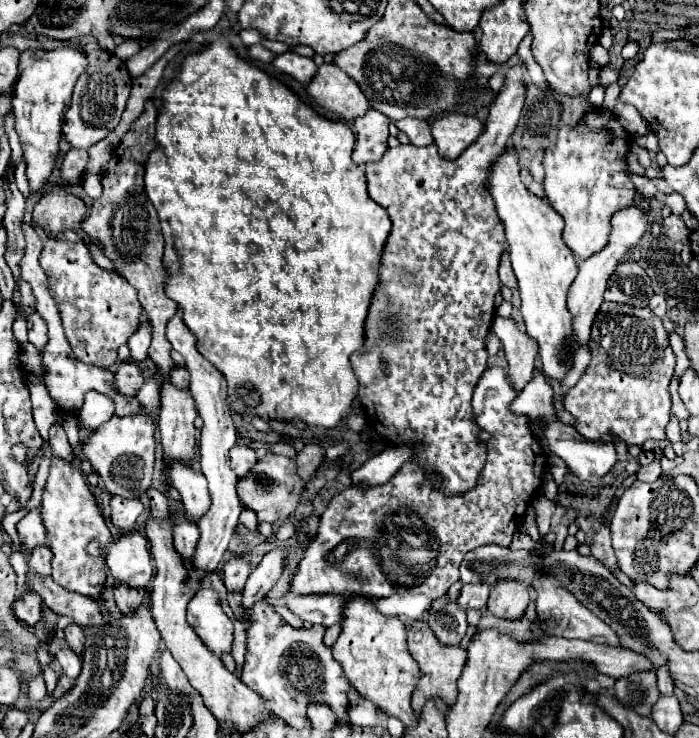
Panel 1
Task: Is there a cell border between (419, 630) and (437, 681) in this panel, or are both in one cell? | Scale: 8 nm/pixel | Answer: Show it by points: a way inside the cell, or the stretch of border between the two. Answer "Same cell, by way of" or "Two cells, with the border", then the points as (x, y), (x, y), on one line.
Same cell, by way of (430, 654)

